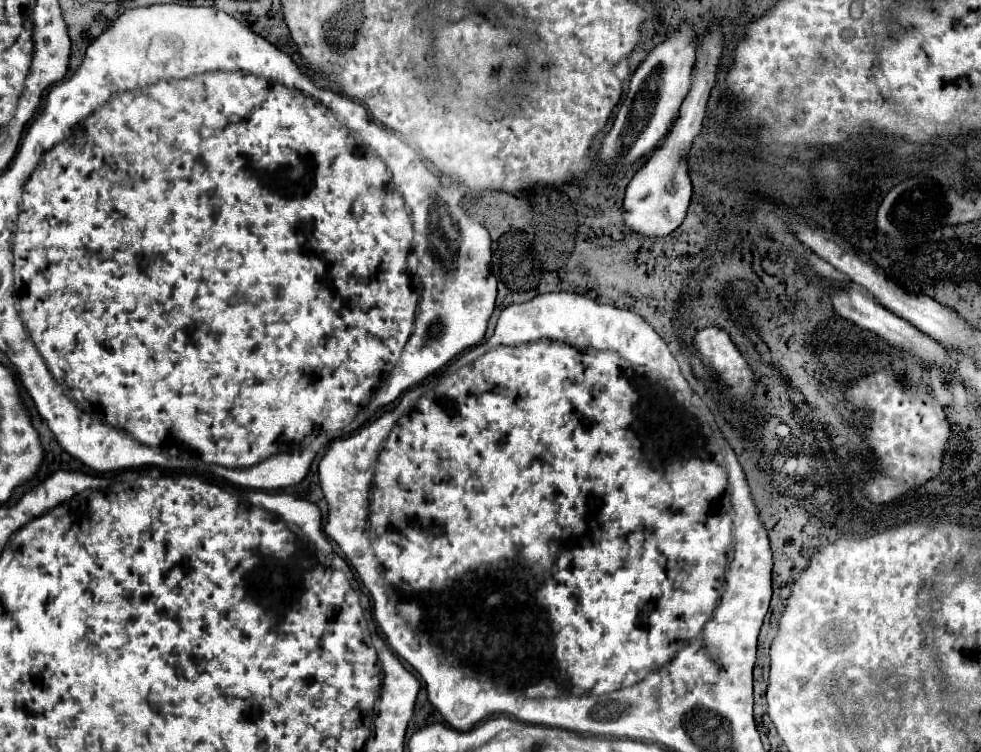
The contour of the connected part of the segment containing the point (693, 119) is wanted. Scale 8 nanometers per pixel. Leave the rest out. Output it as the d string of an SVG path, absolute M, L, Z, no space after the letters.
M712 31L710 35L706 35L696 55L696 75L692 81L692 89L680 107L680 115L672 125L672 131L666 135L662 145L652 153L652 157L642 165L642 169L632 177L632 181L626 187L622 219L626 229L636 235L648 239L666 237L686 217L692 199L692 183L688 177L684 155L690 151L692 139L698 135L702 119L706 117L706 101L710 97L710 89L714 87L714 73L720 61L720 53L722 53L722 35L718 31Z

